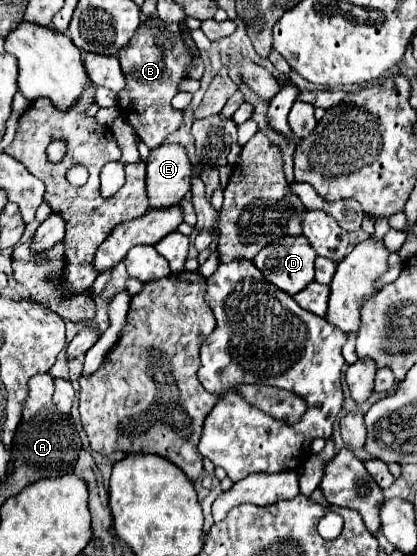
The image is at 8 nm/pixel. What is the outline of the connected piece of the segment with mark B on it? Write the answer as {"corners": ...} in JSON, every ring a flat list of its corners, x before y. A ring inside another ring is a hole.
{"corners":[[146,17,132,41,118,51,120,67,126,79,124,89,118,93,118,107,126,121,134,127,140,141,144,141,150,149,156,149,164,143,164,139,174,133,182,121,182,111,176,111,170,101,180,91,180,83,188,79,188,69,192,65,192,53,184,45,182,31,178,23,160,21,160,17]]}

